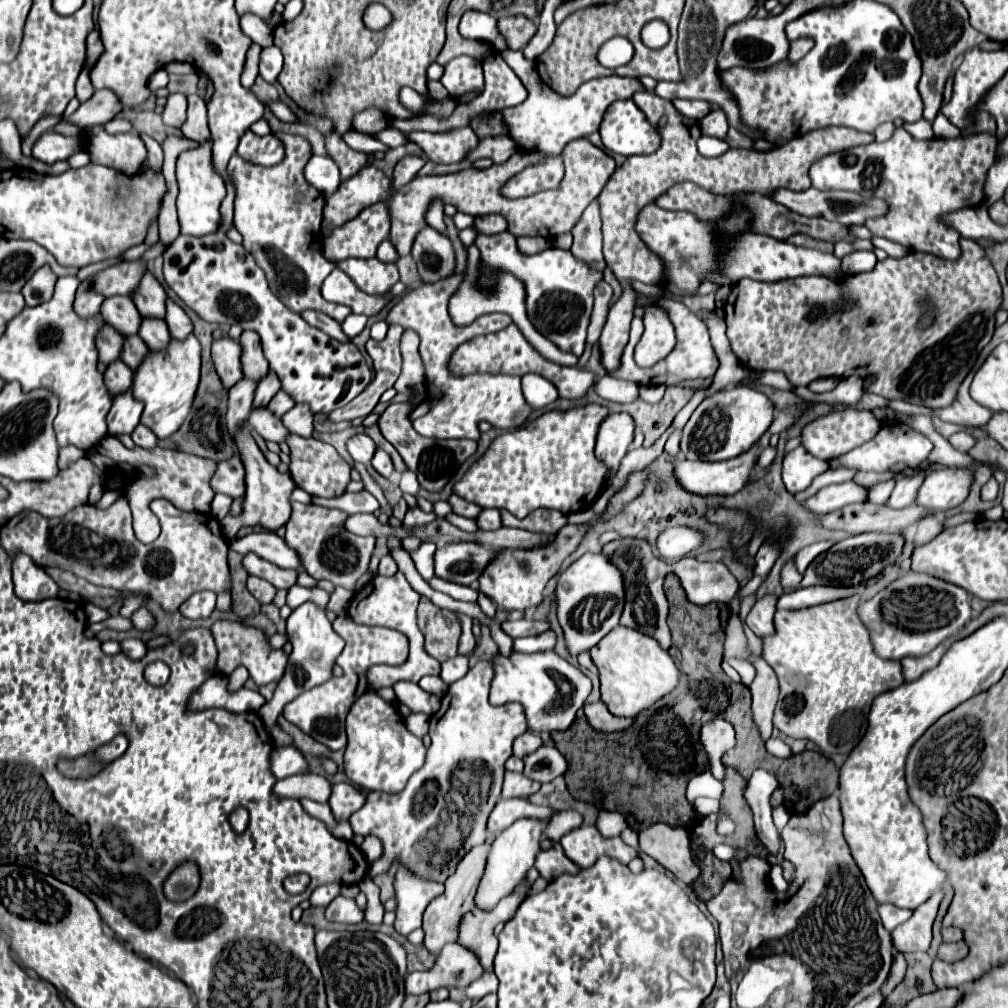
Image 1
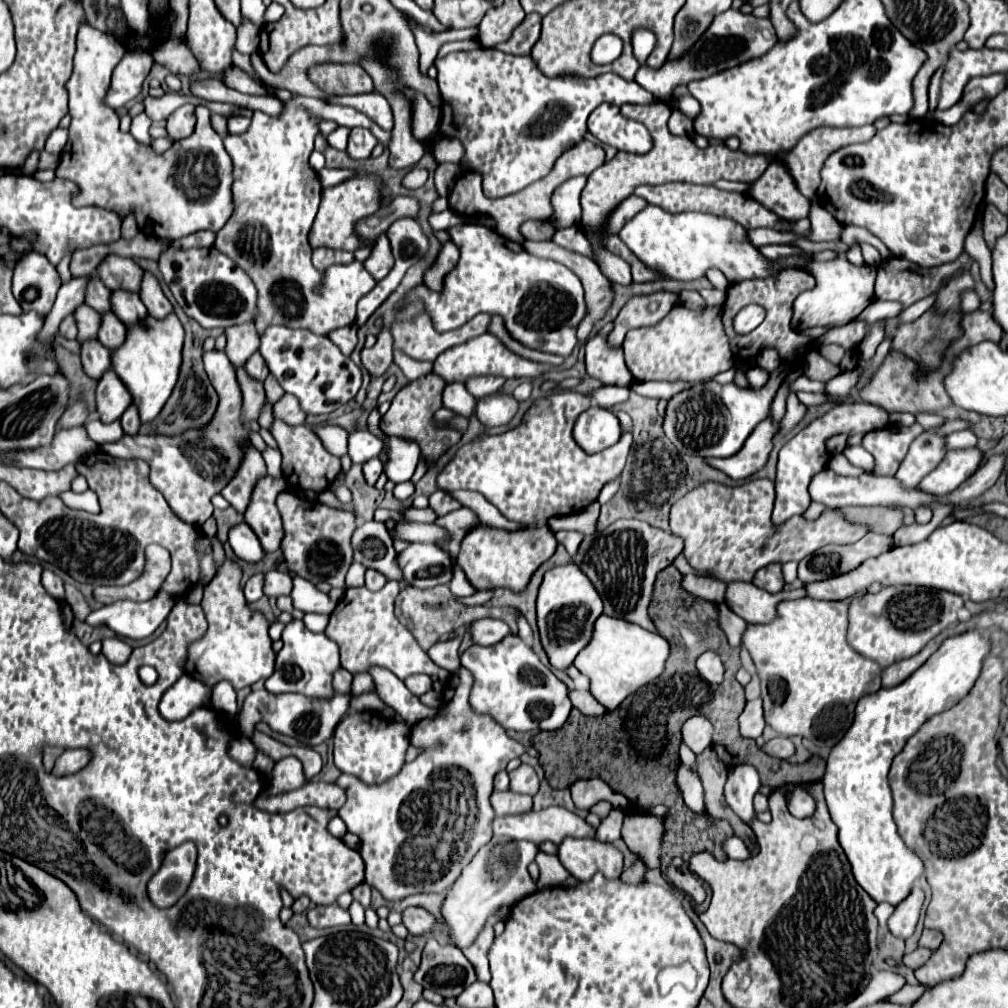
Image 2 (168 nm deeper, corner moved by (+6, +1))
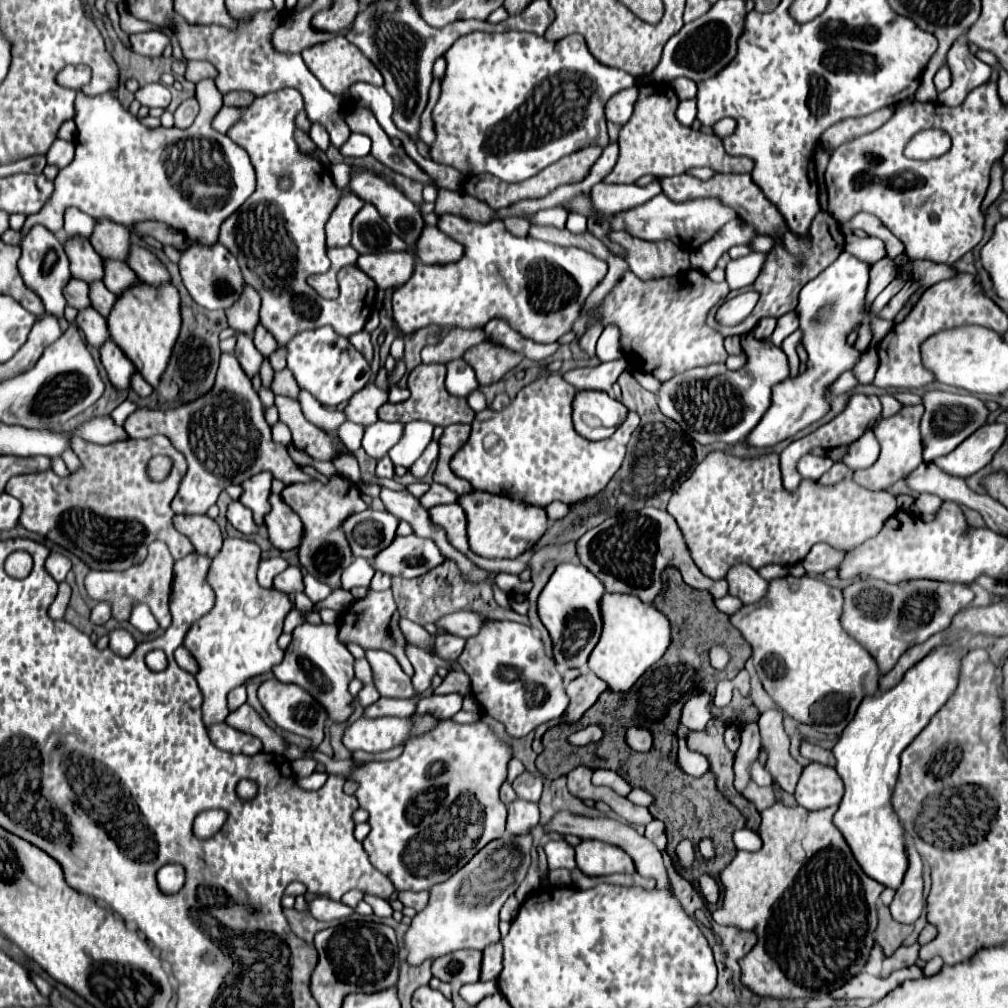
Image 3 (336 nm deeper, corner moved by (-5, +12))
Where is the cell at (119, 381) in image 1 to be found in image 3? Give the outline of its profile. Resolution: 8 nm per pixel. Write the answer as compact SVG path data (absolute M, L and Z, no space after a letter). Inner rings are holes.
M86 308L86 312L78 312L76 322L80 326L80 330L86 336L86 342L94 348L104 346L104 342L110 338L108 332L108 322L104 320L104 316L100 316L94 308Z

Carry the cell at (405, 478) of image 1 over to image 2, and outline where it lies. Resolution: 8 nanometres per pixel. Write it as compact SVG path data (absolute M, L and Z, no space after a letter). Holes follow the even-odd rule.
M385 435L385 443L387 443L387 461L383 465L383 473L393 483L409 481L421 459L419 445L411 439L391 435Z

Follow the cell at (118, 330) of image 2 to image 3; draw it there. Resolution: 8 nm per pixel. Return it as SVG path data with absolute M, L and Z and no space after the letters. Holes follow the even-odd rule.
M90 284L90 288L92 288L92 306L94 306L94 310L98 310L104 318L108 318L118 298L108 288L104 288L104 284Z

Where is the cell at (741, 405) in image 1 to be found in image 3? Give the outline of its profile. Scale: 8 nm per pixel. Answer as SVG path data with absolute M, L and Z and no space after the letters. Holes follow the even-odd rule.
M752 334L742 336L742 348L748 364L736 372L726 366L692 368L672 380L664 382L658 392L658 406L664 416L676 420L684 432L700 444L738 444L760 422L770 408L772 386L788 378L788 360L782 348L772 342L756 340Z

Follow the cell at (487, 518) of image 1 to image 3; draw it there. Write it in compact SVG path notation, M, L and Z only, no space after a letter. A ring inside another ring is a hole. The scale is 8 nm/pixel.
M444 504L444 506L436 506L436 508L430 508L430 516L432 520L442 526L446 530L446 536L448 536L448 542L458 548L460 552L464 552L474 564L490 570L490 572L498 572L500 566L490 566L492 562L490 560L484 560L484 558L478 558L476 554L472 554L468 550L468 540L466 540L466 514L462 510L460 504Z

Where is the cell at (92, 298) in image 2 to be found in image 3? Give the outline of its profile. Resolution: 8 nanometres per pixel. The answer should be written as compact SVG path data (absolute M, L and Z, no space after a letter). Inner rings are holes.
M68 240L64 244L64 250L68 252L68 260L72 264L72 278L84 280L86 284L104 280L104 260L100 260L88 240Z

